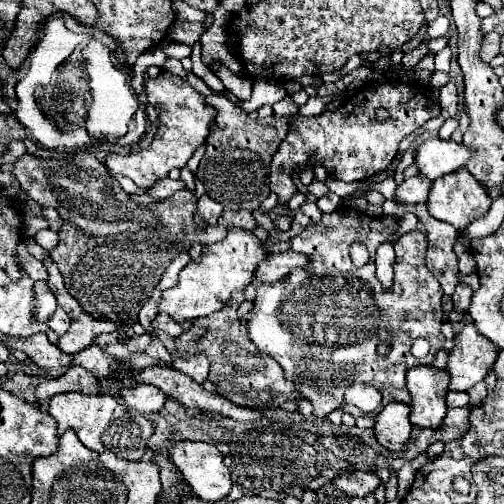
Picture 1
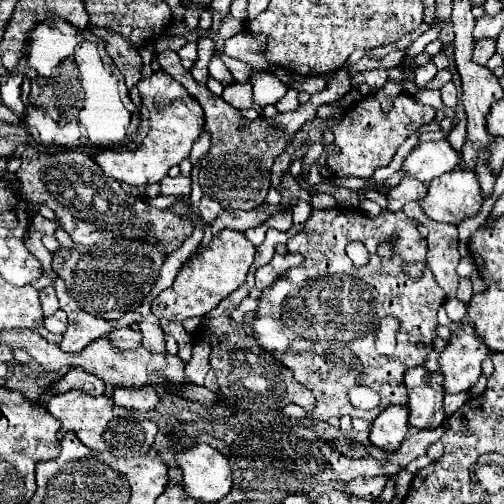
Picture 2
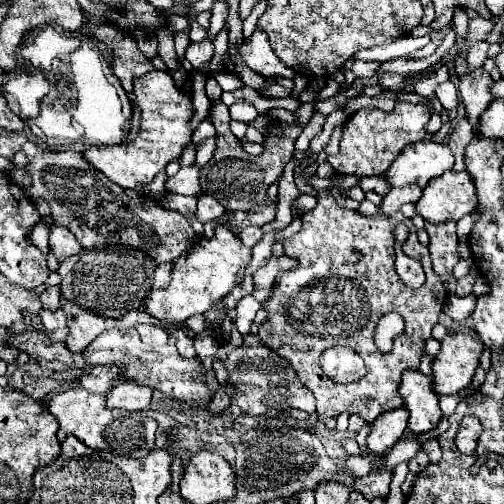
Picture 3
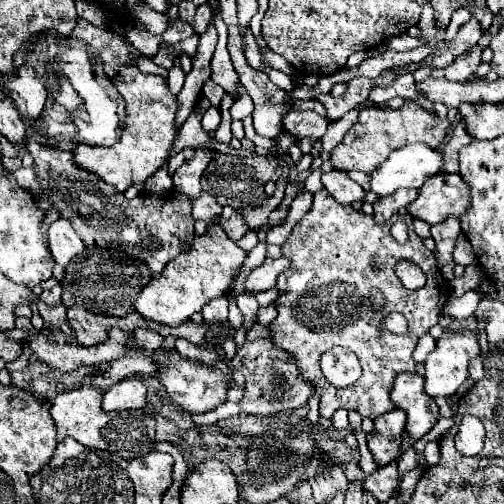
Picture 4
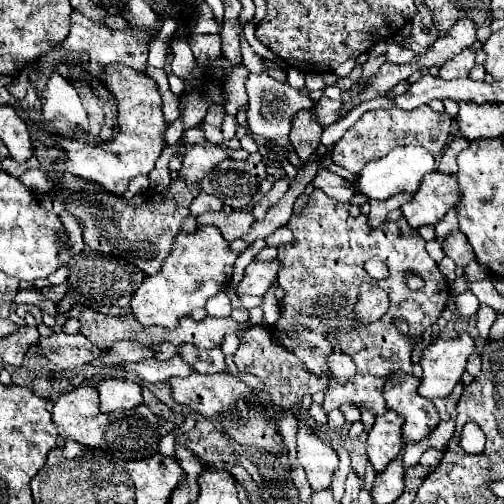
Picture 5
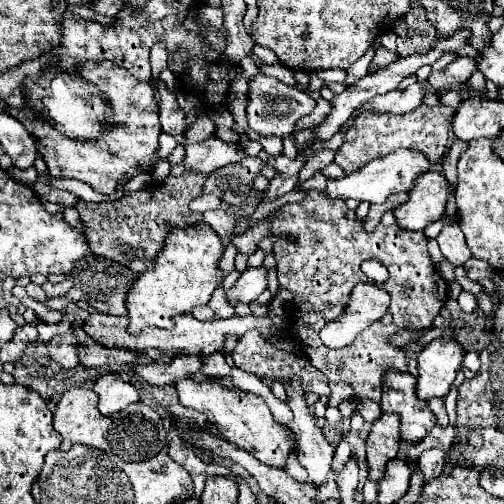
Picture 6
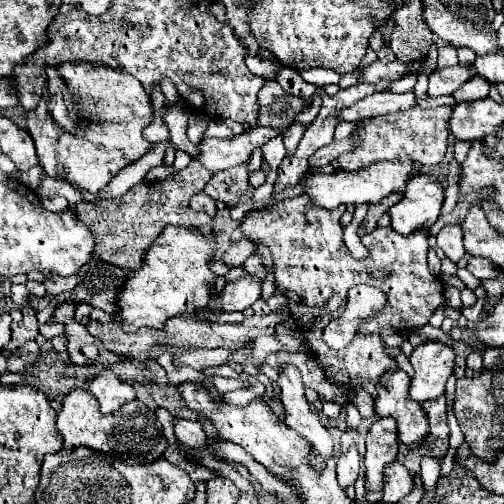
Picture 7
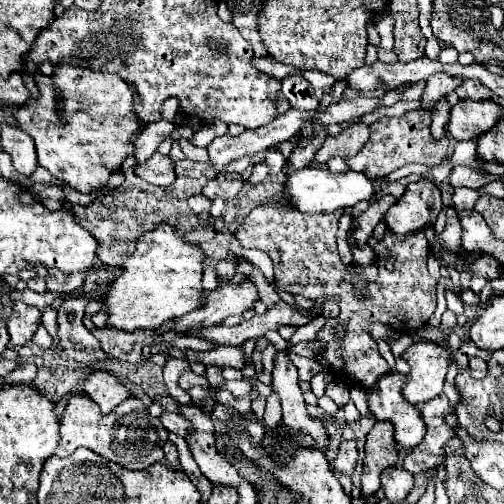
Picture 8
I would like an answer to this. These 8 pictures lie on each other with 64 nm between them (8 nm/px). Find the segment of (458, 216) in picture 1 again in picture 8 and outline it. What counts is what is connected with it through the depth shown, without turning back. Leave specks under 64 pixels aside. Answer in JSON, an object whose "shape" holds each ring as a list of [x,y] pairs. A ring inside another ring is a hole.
{"shape":[[[420,178],[418,182],[410,182],[406,186],[406,192],[386,212],[384,220],[388,224],[388,230],[406,236],[418,230],[432,228],[440,210],[442,200],[438,186],[428,178]]]}

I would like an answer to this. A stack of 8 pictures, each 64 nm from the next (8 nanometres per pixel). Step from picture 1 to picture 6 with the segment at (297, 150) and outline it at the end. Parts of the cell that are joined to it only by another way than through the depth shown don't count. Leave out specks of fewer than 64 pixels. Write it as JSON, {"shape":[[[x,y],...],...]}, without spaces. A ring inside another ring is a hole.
{"shape":[[[422,104],[408,114],[362,112],[362,114],[358,114],[356,122],[346,132],[344,146],[336,152],[334,162],[346,174],[350,174],[350,172],[356,172],[358,168],[362,168],[368,160],[386,156],[388,152],[392,152],[396,148],[416,148],[416,150],[422,150],[432,160],[432,164],[436,164],[446,152],[448,130],[450,130],[452,118],[454,118],[454,110],[450,106],[442,106],[442,104],[438,104],[436,108]]]}

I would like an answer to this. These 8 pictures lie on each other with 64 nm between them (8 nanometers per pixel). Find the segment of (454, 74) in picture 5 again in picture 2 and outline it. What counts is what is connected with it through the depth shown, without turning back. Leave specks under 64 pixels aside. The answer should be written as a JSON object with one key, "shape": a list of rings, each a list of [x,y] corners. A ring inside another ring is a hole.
{"shape":[[[482,38],[476,42],[476,52],[474,52],[474,60],[478,64],[486,64],[492,54],[496,52],[496,38]]]}

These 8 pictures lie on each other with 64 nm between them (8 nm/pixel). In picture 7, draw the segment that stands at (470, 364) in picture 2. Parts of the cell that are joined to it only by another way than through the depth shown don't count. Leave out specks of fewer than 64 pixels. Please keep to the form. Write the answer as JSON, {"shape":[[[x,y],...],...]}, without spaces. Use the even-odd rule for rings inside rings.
{"shape":[[[428,340],[414,348],[410,362],[416,376],[410,384],[410,398],[416,402],[434,400],[444,394],[446,380],[454,374],[454,350],[440,340]]]}

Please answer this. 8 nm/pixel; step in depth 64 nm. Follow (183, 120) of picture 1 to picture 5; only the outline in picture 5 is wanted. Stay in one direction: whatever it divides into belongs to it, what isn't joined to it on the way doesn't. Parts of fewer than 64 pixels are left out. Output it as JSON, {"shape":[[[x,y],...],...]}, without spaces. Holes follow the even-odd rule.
{"shape":[[[112,64],[98,78],[118,100],[118,130],[110,142],[102,142],[94,148],[90,148],[86,142],[58,136],[58,144],[64,148],[66,160],[58,160],[56,168],[64,168],[64,172],[72,172],[88,180],[96,180],[108,188],[108,192],[122,196],[132,178],[148,176],[154,170],[154,164],[166,146],[164,132],[168,128],[168,122],[162,112],[162,96],[158,84],[150,76],[134,72],[132,68],[120,64]]]}

